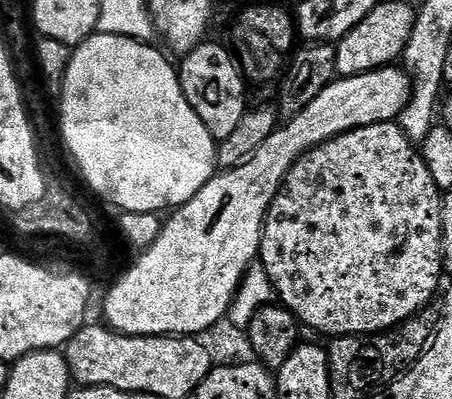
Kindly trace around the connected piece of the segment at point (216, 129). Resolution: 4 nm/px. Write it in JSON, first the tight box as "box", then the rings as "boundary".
{"box":[178,42,250,141],"boundary":[[[212,42],[200,43],[183,56],[178,63],[178,74],[186,101],[190,101],[194,113],[198,113],[202,125],[206,125],[212,138],[219,141],[230,137],[230,133],[238,129],[238,121],[242,121],[250,103],[244,100],[246,80],[233,52],[225,44],[224,48],[222,44]]]}

